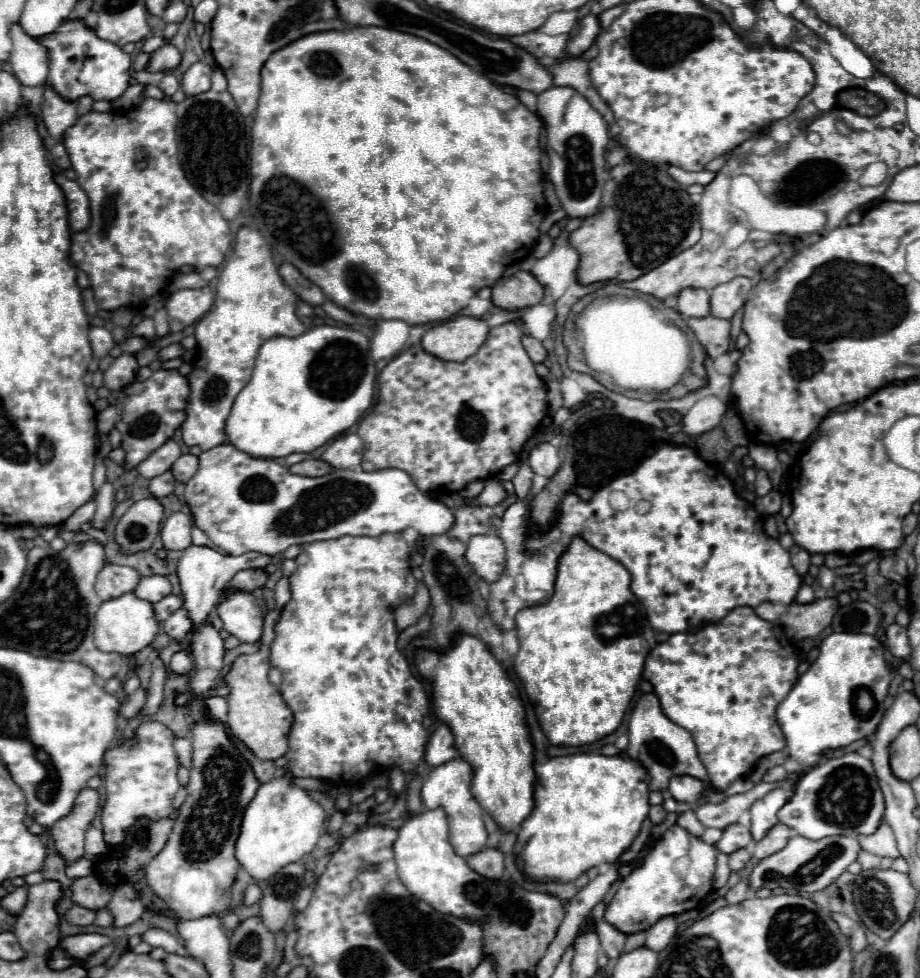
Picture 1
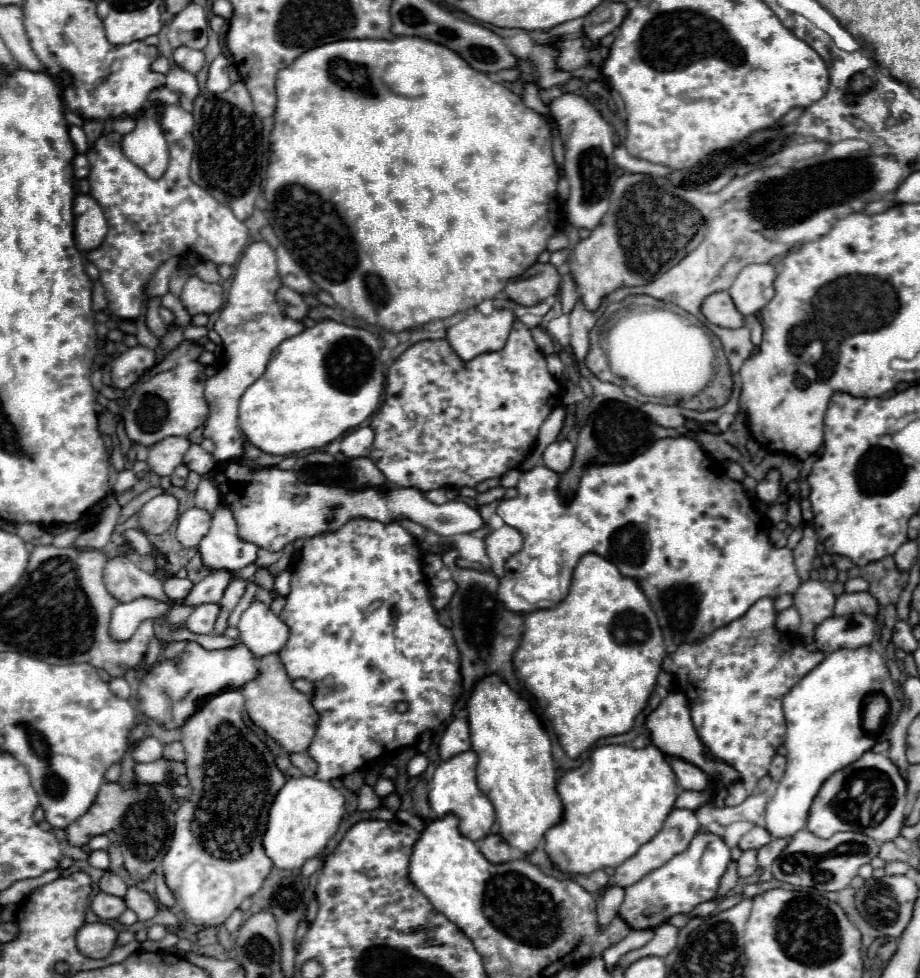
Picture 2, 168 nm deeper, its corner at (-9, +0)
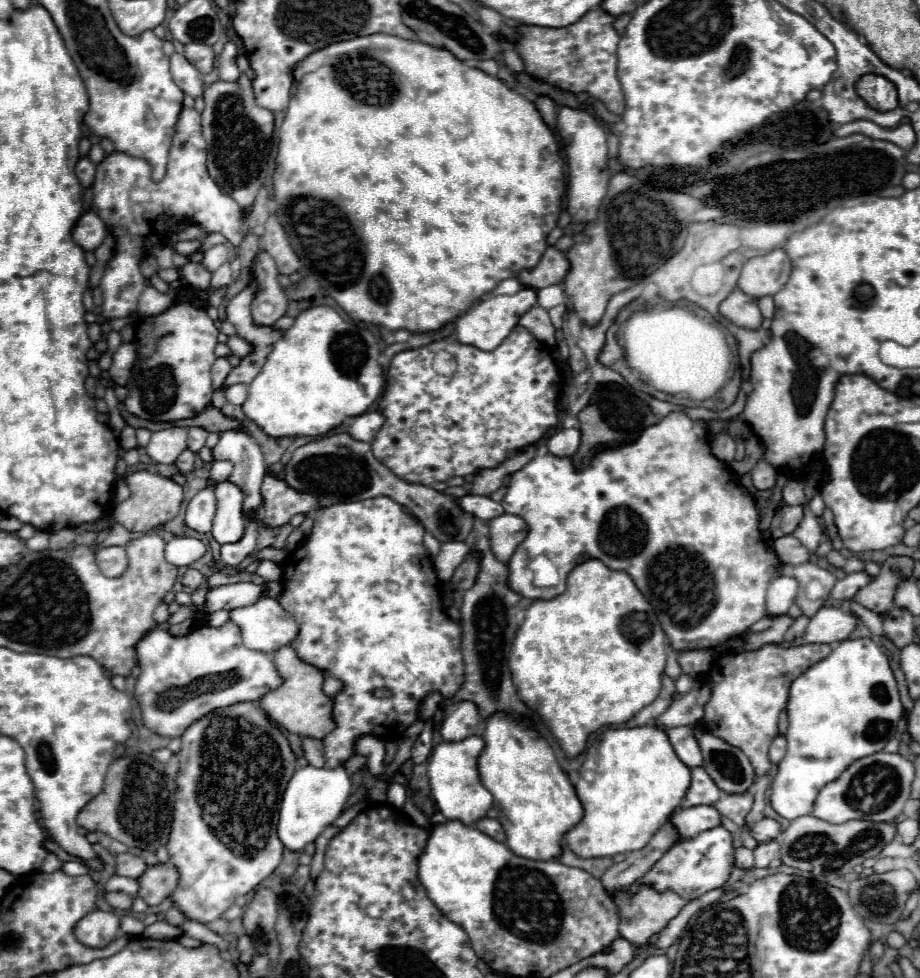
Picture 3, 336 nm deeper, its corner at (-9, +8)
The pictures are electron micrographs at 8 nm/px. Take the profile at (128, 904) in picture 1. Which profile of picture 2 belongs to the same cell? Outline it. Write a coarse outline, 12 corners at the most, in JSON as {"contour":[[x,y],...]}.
{"contour":[[130,886],[124,900],[138,920],[154,918],[156,900],[138,886]]}

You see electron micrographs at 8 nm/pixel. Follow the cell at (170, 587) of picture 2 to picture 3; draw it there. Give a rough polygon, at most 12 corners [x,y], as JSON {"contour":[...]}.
{"contour":[[188,568],[180,580],[186,588],[196,590],[204,582],[198,570]]}

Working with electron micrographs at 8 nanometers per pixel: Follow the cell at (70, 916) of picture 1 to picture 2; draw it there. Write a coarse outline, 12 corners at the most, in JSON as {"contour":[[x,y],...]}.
{"contour":[[100,892],[92,910],[102,920],[114,920],[126,910],[124,898]]}

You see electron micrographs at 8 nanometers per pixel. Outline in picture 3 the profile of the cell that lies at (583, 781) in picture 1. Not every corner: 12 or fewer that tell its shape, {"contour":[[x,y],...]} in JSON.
{"contour":[[656,726],[606,730],[574,784],[578,858],[640,850],[690,770]]}

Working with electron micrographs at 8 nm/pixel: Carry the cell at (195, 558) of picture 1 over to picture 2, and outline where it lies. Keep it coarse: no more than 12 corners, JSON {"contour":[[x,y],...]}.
{"contour":[[228,504],[198,546],[208,568],[240,572],[256,546],[238,536]]}

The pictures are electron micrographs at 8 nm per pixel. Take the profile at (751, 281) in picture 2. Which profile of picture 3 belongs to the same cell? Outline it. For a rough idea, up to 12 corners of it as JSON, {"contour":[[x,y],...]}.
{"contour":[[784,250],[744,264],[738,288],[752,298],[774,296],[792,266]]}

